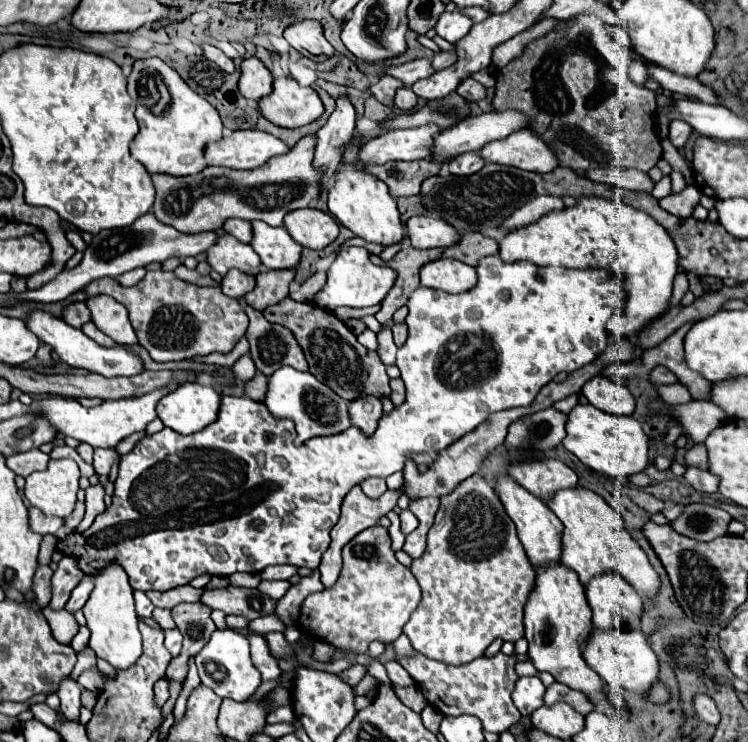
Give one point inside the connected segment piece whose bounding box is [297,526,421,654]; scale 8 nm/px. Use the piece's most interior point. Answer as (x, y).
(375, 595)

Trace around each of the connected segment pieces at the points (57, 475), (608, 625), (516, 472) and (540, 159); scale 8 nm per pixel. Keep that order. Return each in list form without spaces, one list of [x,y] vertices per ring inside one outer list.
[[[49,460],[49,466],[41,472],[33,472],[25,478],[25,498],[31,506],[37,506],[47,516],[59,516],[65,518],[73,512],[73,506],[77,502],[77,490],[79,490],[79,466],[75,460]]]
[[[617,574],[595,576],[593,582],[585,586],[585,594],[597,630],[637,630],[641,626],[641,598],[623,578],[617,578]]]
[[[559,460],[513,464],[509,466],[509,476],[543,502],[553,498],[559,490],[575,488],[579,484],[577,474]]]
[[[515,130],[503,140],[489,142],[481,148],[481,158],[485,162],[515,166],[529,172],[547,172],[557,168],[557,158],[541,138],[531,130]]]

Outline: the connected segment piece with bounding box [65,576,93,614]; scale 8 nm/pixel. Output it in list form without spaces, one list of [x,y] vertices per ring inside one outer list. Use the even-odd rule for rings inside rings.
[[[85,576],[85,578],[79,582],[79,586],[71,592],[71,598],[69,598],[65,610],[71,612],[71,614],[77,612],[77,610],[81,610],[81,608],[85,606],[85,602],[87,602],[91,590],[93,590],[93,580],[91,580],[91,576]]]

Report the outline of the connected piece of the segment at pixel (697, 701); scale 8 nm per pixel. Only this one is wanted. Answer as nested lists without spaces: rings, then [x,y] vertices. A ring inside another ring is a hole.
[[[695,694],[693,696],[693,710],[707,724],[715,726],[719,722],[719,710],[717,710],[715,702],[709,696],[705,696],[705,694]]]

